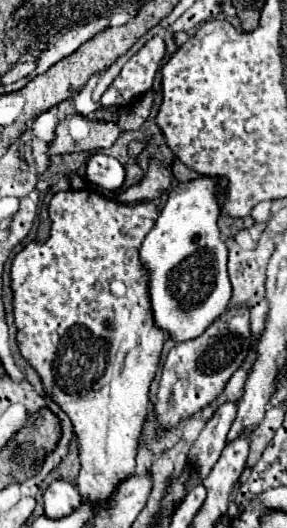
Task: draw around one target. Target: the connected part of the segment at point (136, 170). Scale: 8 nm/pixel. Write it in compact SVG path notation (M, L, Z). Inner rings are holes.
M126 166L126 182L124 182L124 188L130 188L132 184L138 184L140 180L142 180L140 166Z

